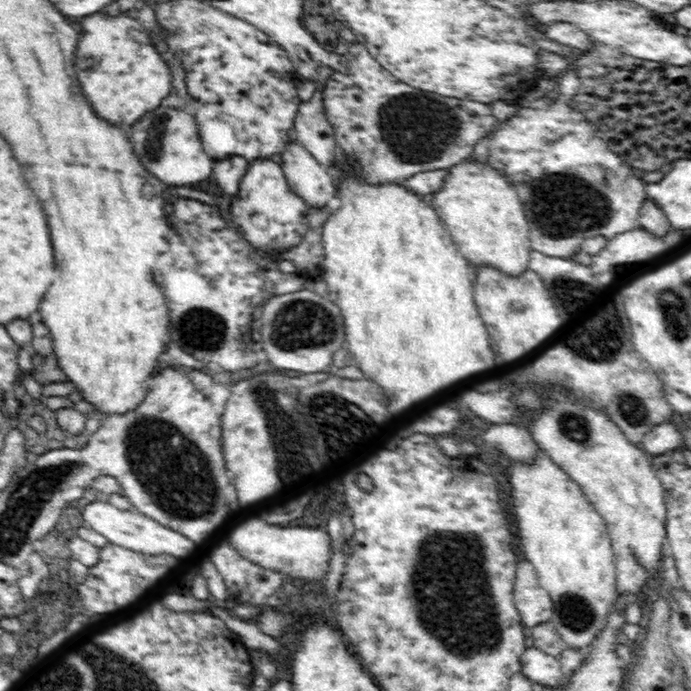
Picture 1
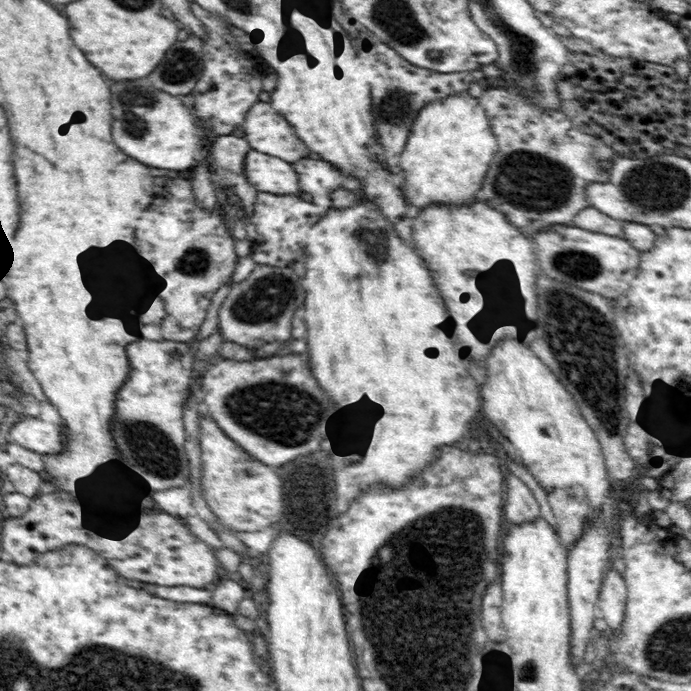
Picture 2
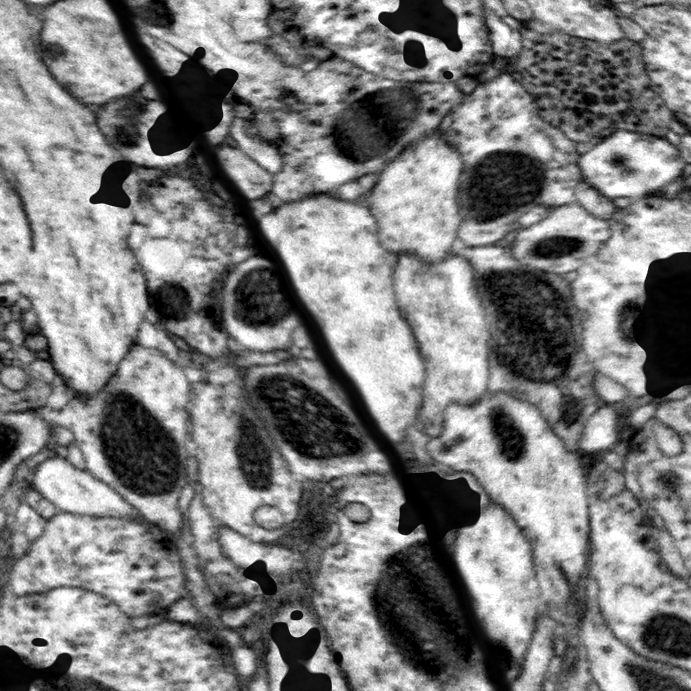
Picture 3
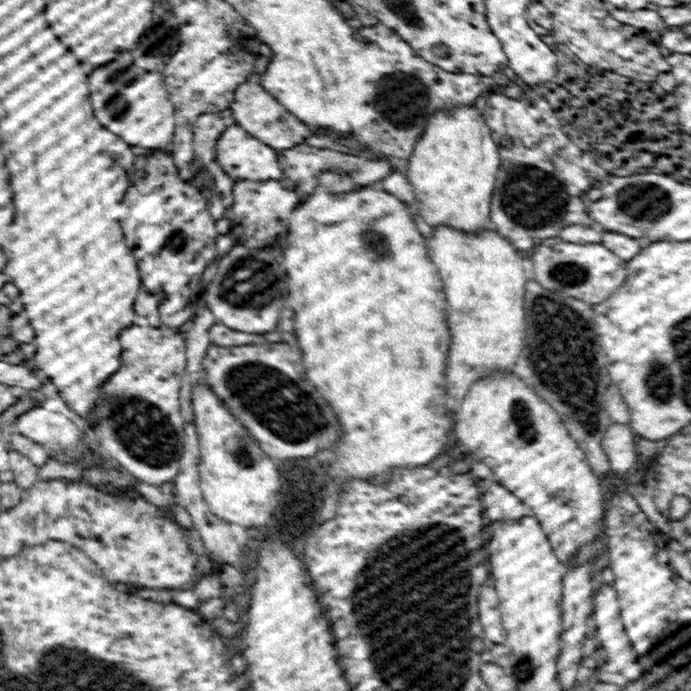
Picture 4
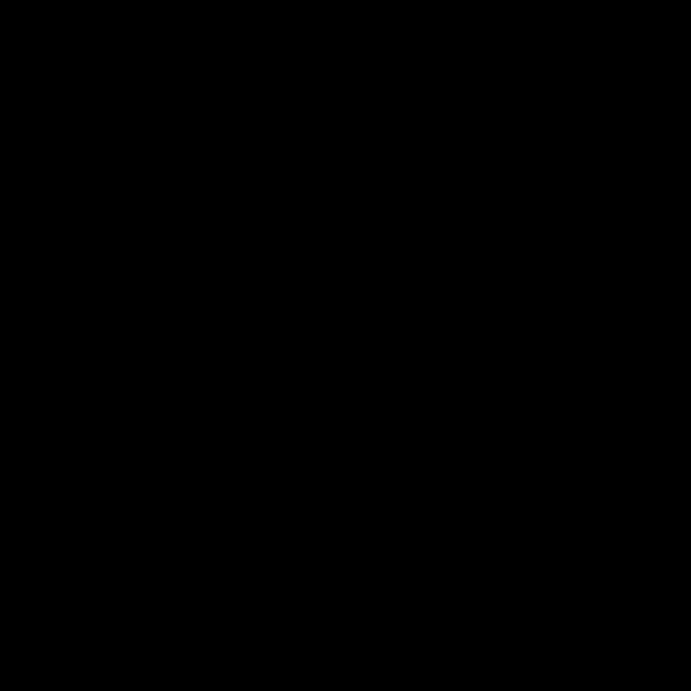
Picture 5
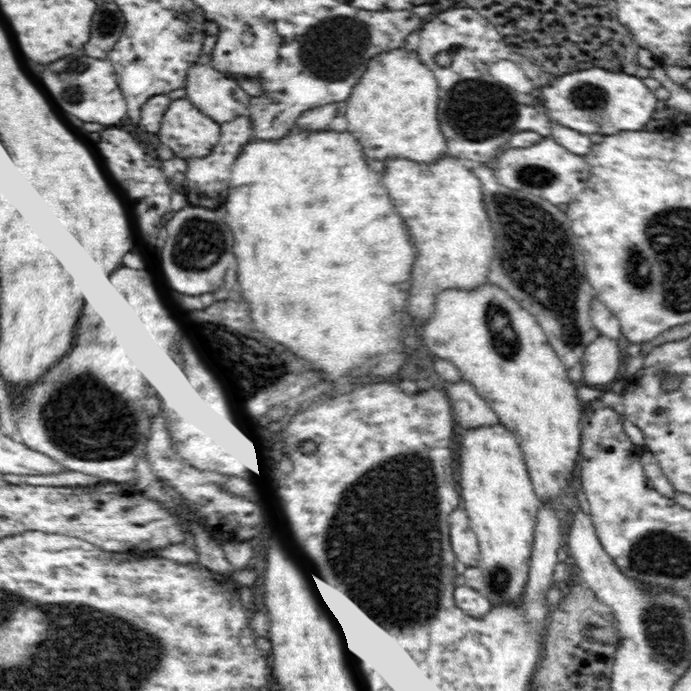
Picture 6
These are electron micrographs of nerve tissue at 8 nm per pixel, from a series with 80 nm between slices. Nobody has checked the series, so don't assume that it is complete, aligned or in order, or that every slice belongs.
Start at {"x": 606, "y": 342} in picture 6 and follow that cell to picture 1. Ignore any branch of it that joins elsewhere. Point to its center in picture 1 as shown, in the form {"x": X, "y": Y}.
{"x": 663, "y": 439}

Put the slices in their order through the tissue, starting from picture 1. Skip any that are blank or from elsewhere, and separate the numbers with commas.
1, 3, 6, 4, 2

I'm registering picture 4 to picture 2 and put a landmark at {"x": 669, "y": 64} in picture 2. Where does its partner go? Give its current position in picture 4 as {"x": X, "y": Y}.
{"x": 656, "y": 86}

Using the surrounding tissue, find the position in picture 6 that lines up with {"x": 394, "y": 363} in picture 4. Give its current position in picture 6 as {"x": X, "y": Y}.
{"x": 340, "y": 287}

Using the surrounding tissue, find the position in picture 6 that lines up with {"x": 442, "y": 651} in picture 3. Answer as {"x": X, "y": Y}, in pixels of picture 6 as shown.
{"x": 411, "y": 582}

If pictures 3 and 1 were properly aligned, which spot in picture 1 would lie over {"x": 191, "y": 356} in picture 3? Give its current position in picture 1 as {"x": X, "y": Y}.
{"x": 223, "y": 382}

